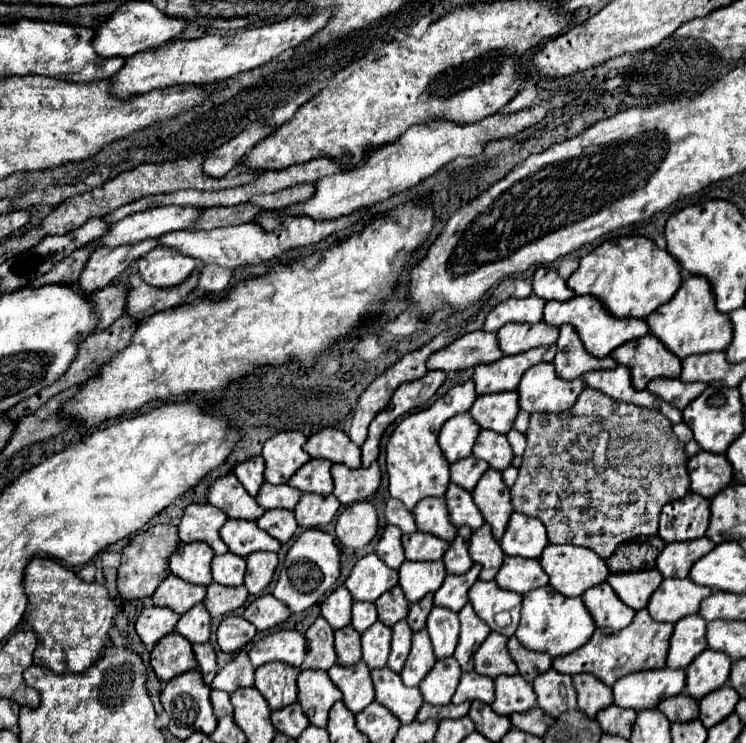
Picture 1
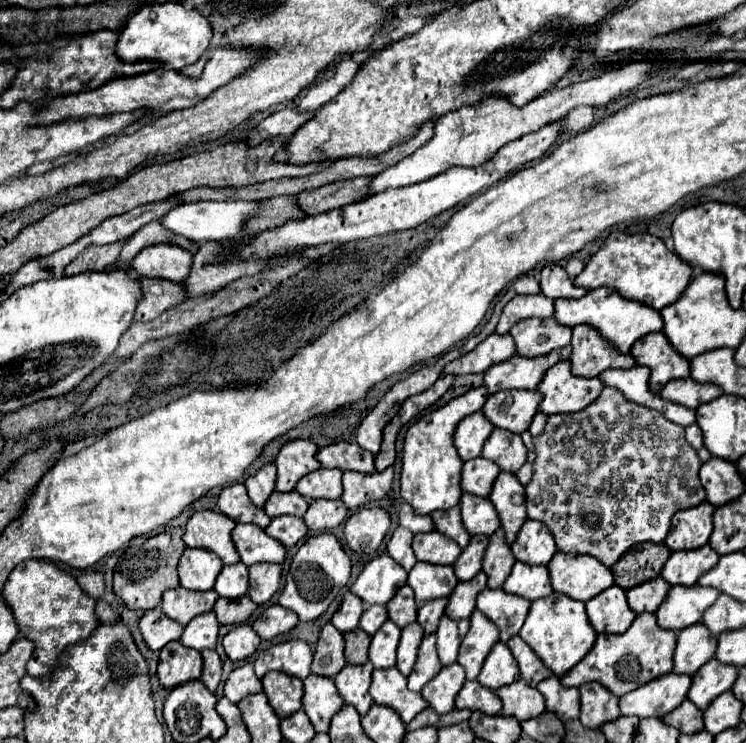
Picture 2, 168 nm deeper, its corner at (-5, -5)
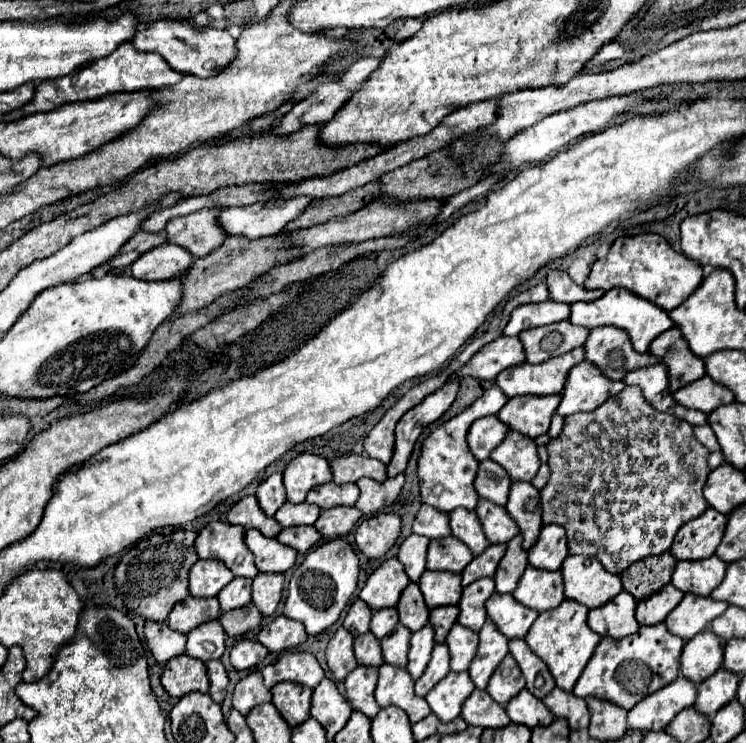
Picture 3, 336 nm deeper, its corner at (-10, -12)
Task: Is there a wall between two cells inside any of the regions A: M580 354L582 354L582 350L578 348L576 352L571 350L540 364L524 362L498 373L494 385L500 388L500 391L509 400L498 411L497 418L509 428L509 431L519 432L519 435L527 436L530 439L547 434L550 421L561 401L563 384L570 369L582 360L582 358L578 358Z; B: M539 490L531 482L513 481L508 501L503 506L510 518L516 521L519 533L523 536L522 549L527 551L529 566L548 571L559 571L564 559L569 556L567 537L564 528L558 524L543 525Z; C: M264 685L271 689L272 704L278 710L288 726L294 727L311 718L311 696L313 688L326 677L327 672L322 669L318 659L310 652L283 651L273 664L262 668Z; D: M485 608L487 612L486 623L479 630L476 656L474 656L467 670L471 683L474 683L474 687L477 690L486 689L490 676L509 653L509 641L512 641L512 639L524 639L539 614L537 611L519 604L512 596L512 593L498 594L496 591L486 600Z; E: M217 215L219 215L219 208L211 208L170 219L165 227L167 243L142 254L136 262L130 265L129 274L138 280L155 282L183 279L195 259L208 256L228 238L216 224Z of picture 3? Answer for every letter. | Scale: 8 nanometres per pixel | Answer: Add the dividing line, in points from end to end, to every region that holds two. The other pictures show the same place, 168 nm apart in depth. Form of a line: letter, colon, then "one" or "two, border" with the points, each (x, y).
A: two, border (560, 395), (558, 393), (550, 395), (520, 394), (513, 395), (509, 399)
B: two, border (543, 525), (533, 544), (526, 550)
C: two, border (271, 689), (276, 683), (284, 680), (307, 685), (312, 689)
D: two, border (487, 619), (498, 629), (509, 640)
E: two, border (167, 243), (175, 243), (183, 247), (194, 259)

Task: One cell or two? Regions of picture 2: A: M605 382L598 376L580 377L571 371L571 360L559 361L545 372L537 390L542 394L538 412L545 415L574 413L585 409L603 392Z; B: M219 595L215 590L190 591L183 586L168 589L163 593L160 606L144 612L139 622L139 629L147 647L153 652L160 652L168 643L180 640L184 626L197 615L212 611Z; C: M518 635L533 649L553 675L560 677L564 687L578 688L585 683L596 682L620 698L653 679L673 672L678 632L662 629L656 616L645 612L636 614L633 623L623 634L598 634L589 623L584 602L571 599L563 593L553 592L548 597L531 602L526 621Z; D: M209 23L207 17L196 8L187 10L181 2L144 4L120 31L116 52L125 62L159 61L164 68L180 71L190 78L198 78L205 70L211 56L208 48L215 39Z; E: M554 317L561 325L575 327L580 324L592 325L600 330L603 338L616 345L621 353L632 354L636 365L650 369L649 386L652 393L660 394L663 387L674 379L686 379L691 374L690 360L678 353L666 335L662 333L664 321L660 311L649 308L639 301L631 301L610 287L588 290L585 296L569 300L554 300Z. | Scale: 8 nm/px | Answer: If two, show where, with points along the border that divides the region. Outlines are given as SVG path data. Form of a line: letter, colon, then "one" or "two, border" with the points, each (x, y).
A: one
B: two, border (160, 606), (170, 618), (173, 618), (183, 626)
C: two, border (597, 633), (591, 648), (560, 677)
D: two, border (207, 50), (194, 62), (183, 66), (180, 70)
E: two, border (661, 331), (648, 332), (641, 336), (630, 348), (630, 353)

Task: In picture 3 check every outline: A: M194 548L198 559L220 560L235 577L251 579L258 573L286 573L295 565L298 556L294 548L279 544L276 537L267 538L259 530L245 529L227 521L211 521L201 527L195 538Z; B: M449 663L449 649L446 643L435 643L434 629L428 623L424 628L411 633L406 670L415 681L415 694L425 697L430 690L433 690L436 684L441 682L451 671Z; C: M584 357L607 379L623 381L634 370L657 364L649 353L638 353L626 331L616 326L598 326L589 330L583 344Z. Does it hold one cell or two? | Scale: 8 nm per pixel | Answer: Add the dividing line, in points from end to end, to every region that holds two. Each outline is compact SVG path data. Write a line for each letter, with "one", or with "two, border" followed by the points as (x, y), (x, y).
A: two, border (245, 529), (243, 541), (253, 556), (253, 562), (259, 572)
B: two, border (435, 643), (425, 668), (415, 681)
C: one

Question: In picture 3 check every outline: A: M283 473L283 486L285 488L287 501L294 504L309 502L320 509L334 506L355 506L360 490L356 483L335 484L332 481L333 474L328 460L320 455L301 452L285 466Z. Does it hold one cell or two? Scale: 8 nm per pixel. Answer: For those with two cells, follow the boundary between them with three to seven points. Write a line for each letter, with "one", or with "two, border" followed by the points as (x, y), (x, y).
A: two, border (331, 481), (315, 485), (306, 494), (305, 500)

